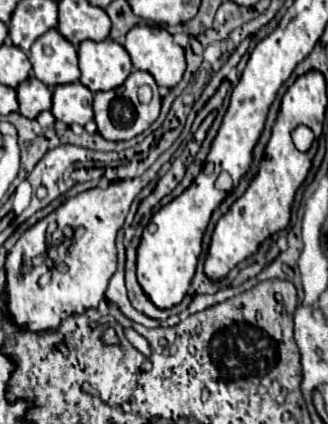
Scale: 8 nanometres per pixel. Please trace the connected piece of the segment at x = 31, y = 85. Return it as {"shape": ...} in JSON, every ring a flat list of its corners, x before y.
{"shape":[[34,76,24,80,16,88,16,92,18,92,18,102,20,102,20,114,26,118,36,118,40,112,50,110,50,106,52,106,50,88]]}

